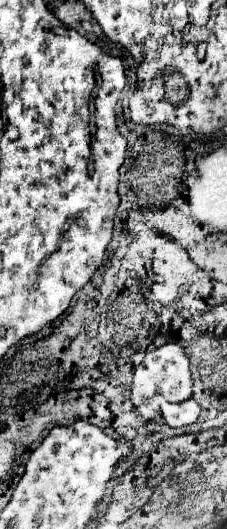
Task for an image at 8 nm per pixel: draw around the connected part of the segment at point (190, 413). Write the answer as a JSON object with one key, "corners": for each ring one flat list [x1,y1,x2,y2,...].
{"corners":[[194,398,180,402,180,404,170,404,164,408,164,422,172,428,194,424,198,416,200,416,200,406]]}

